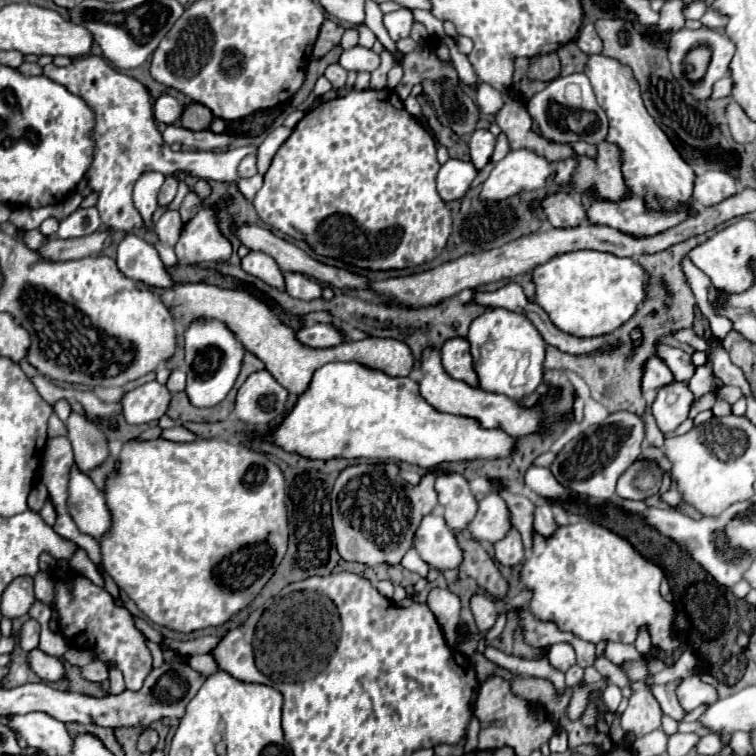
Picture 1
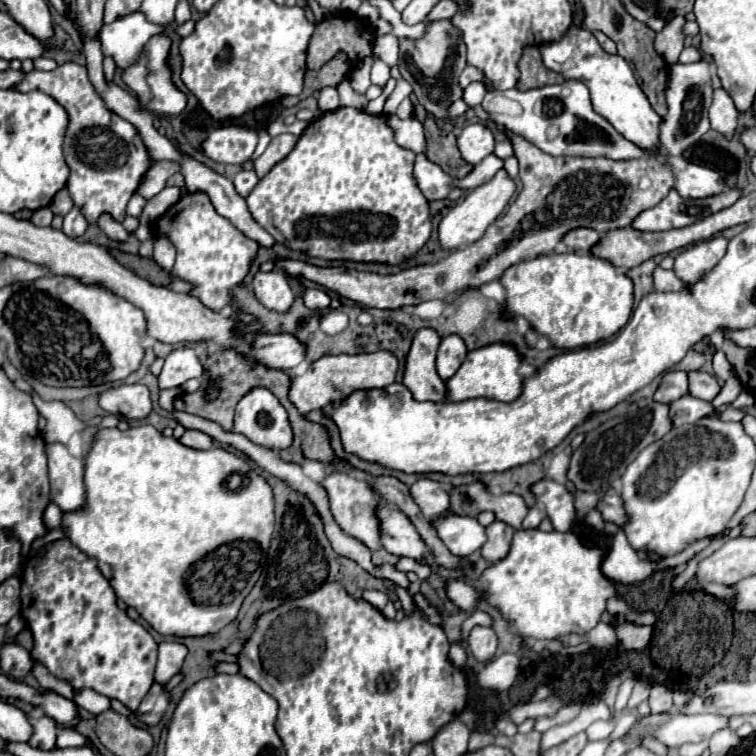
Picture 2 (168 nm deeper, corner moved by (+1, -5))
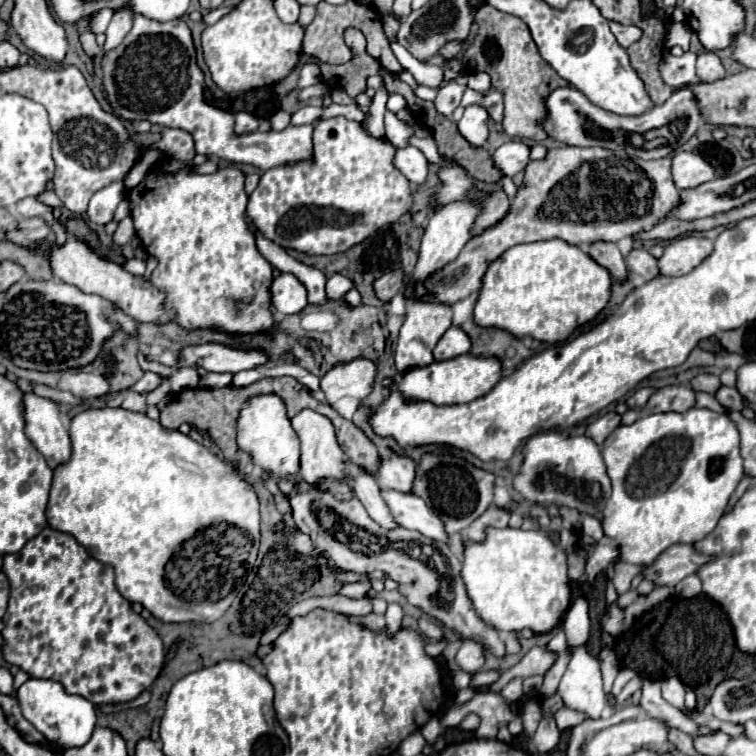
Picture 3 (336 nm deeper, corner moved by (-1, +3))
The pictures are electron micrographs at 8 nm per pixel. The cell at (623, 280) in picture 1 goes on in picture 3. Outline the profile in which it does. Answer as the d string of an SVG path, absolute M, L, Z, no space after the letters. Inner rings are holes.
M562 239L524 243L508 249L488 265L474 307L474 319L480 327L498 327L514 337L562 343L578 327L596 319L610 297L610 271L594 263L580 247Z

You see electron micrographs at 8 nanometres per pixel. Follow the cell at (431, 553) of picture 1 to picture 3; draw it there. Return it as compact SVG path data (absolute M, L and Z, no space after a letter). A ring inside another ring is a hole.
M348 463L350 465L350 485L356 491L356 497L362 501L362 505L366 507L368 515L376 521L382 523L382 527L398 527L398 523L394 523L394 519L390 519L390 511L386 511L386 503L382 503L382 489L378 487L376 479L366 473L362 467Z

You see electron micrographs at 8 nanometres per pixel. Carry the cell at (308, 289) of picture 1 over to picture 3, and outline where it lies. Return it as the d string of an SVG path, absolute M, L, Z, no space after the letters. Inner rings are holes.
M336 273L326 281L326 297L328 299L342 299L342 295L350 289L352 289L352 281L346 279L344 275Z

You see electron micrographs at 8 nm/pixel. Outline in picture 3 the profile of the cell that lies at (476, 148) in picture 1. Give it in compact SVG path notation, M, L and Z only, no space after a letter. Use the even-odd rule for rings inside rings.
M470 105L458 121L458 131L472 147L482 147L488 141L488 113L478 105Z

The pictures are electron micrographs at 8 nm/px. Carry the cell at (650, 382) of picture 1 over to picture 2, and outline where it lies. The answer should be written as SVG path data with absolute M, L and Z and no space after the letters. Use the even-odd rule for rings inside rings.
M670 371L662 377L662 383L654 395L654 401L672 403L680 397L688 395L688 375L684 371Z

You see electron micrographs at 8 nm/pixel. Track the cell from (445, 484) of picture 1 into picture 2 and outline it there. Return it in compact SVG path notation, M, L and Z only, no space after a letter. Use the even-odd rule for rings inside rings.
M418 479L410 485L410 495L426 519L434 519L436 515L450 515L448 493L440 483L432 479Z

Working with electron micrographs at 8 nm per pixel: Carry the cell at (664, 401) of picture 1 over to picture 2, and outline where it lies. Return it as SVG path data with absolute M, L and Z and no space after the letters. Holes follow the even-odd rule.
M688 395L688 399L678 399L676 403L670 403L672 407L672 421L674 427L680 427L684 423L696 423L702 417L718 417L718 411L712 403L696 399Z

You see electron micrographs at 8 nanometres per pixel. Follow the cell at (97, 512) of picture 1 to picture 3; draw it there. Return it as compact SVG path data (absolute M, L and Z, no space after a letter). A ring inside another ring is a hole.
M24 393L26 435L34 447L46 457L50 469L70 459L70 435L58 405L34 393Z

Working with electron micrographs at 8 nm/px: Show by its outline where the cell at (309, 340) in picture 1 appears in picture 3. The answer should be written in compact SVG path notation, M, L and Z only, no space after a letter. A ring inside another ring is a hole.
M204 343L198 347L186 347L180 351L178 367L202 367L204 371L216 373L238 373L242 369L256 369L266 365L270 359L260 349L240 349L222 343Z

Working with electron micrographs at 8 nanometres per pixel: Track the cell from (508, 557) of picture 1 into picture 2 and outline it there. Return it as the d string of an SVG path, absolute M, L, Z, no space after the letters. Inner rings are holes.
M494 521L492 525L486 527L486 537L488 541L482 545L480 553L486 561L494 563L496 559L502 559L508 553L508 543L512 541L514 529L502 521Z

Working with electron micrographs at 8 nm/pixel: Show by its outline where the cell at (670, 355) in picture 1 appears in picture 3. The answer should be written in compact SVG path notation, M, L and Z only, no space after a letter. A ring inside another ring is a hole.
M720 385L714 395L716 395L716 399L718 399L724 407L730 407L730 409L736 409L736 411L742 411L742 409L744 409L744 399L738 395L736 387Z

